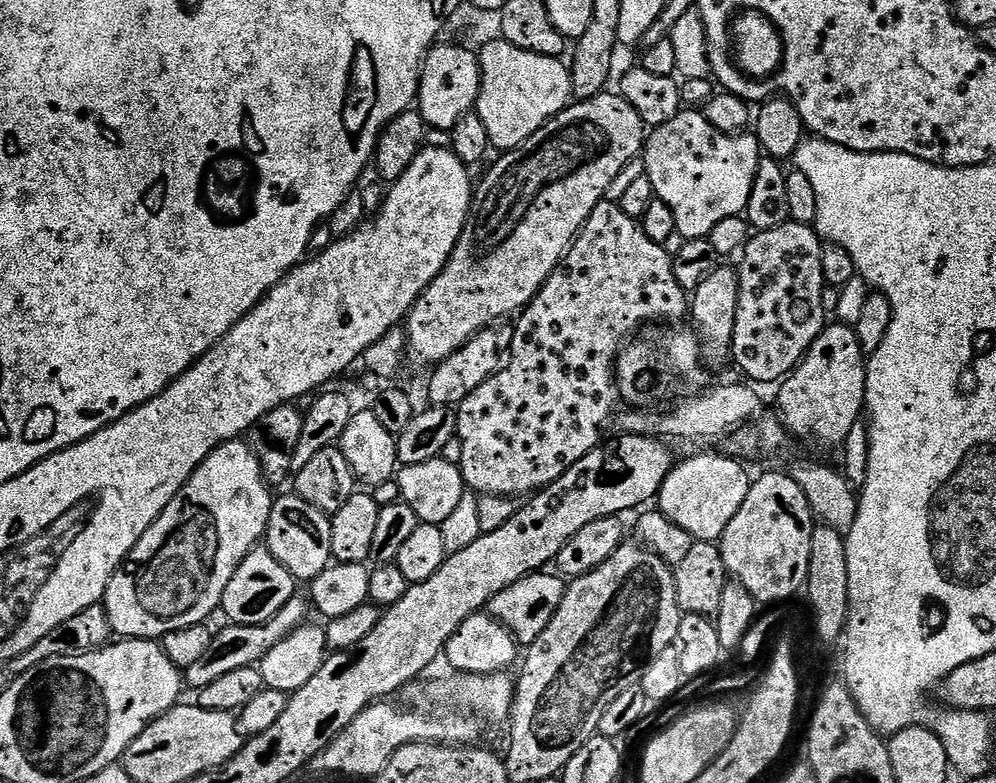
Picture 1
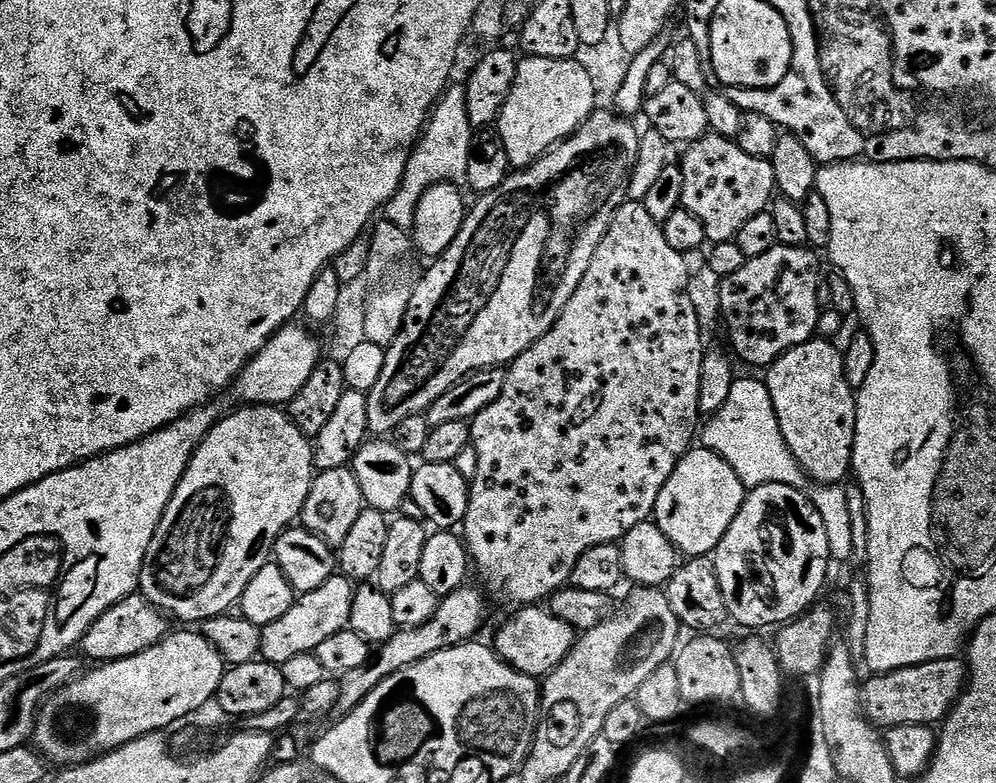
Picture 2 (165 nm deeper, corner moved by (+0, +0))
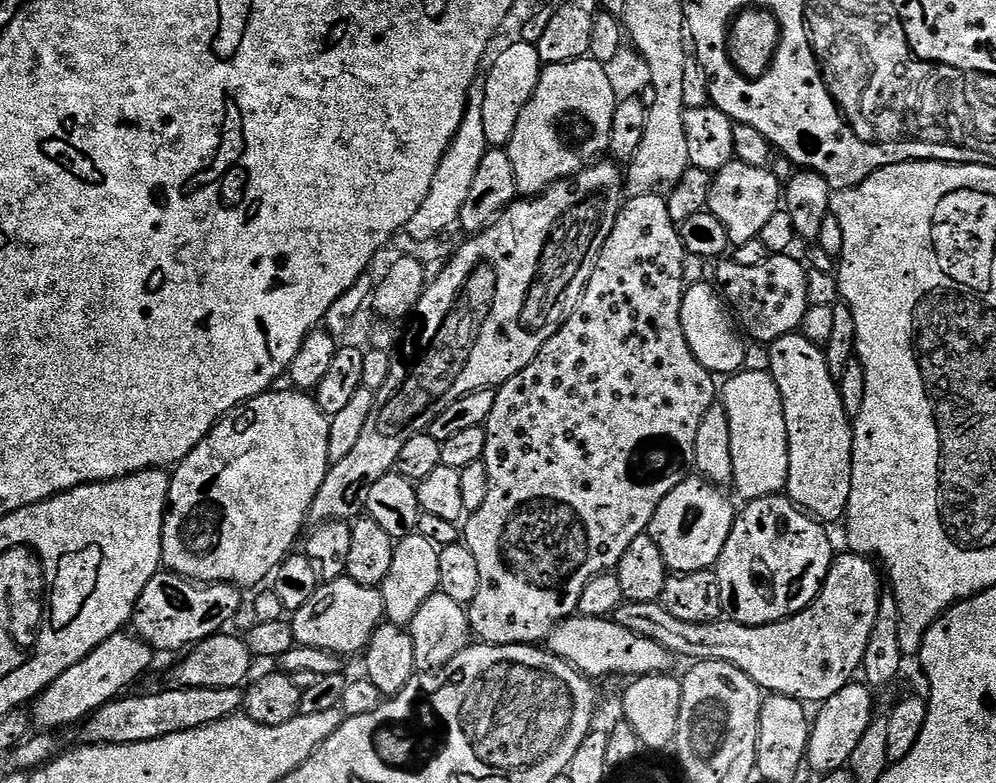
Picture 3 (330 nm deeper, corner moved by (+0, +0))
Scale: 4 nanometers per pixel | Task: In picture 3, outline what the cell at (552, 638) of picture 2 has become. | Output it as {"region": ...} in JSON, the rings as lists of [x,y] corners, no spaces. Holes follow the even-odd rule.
{"region":[[[602,616],[568,617],[551,634],[546,641],[547,651],[562,658],[570,666],[580,671],[581,676],[653,676],[656,673],[668,674],[673,671],[674,657],[671,652],[658,646],[658,642],[650,642],[650,638],[642,638],[630,630],[626,630],[615,619]]]}

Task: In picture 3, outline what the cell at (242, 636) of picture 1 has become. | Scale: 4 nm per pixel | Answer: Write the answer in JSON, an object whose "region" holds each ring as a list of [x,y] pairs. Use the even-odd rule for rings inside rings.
{"region":[[[341,578],[321,583],[314,598],[310,598],[306,606],[291,613],[290,623],[296,644],[330,650],[336,656],[347,658],[367,649],[372,635],[384,619],[384,603],[379,588],[358,586],[358,582]]]}

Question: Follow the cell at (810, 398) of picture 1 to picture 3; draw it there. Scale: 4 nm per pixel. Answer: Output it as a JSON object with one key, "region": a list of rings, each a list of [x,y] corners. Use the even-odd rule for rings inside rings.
{"region":[[[799,331],[778,338],[767,345],[768,368],[776,383],[775,395],[782,398],[782,410],[786,414],[788,435],[788,482],[786,495],[797,508],[803,508],[809,516],[832,526],[835,520],[843,521],[850,502],[852,485],[852,430],[853,421],[842,406],[842,394],[836,379],[830,374],[830,366],[824,357],[823,347],[815,340],[807,340]]]}

